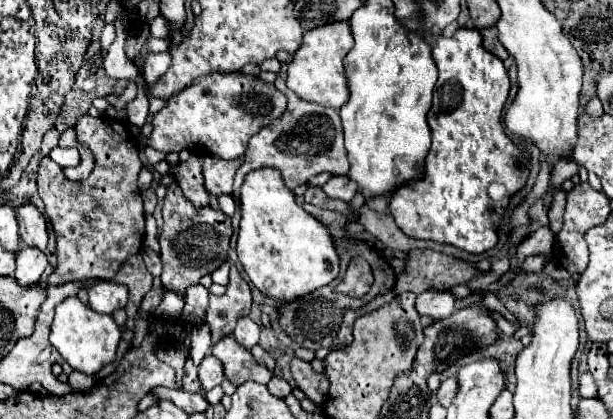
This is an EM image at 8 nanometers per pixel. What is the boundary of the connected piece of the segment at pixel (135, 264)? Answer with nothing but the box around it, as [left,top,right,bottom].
[113,255,153,313]

